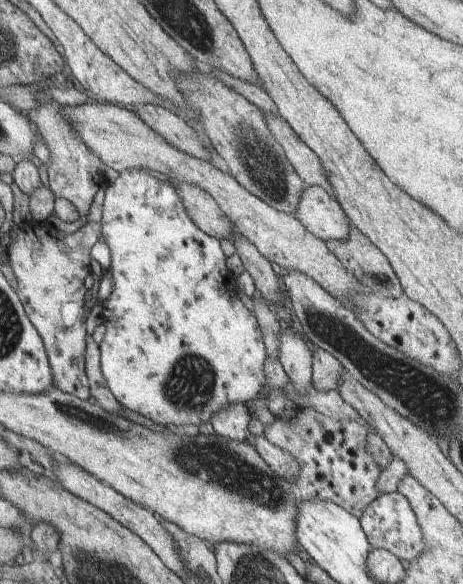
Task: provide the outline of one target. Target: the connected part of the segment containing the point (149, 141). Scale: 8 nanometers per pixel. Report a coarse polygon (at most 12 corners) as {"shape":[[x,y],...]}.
{"shape":[[64,105],[116,172],[202,187],[270,262],[311,276],[350,310],[365,291],[292,213],[170,146],[132,111]]}

